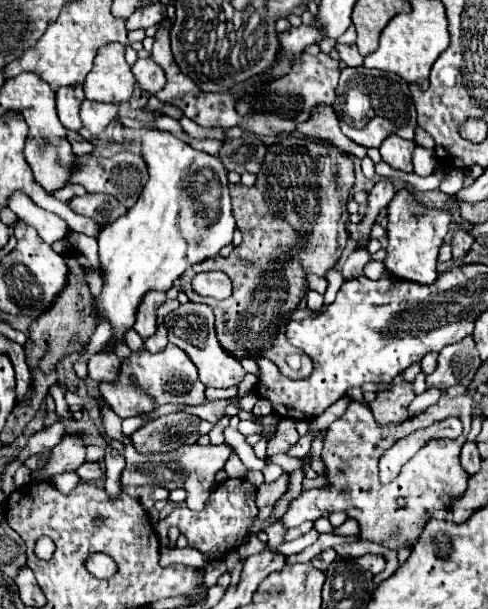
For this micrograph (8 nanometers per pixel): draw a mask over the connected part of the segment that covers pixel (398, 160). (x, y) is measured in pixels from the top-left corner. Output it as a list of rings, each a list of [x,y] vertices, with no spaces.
[[[391,134],[387,140],[383,140],[383,146],[379,150],[381,150],[383,160],[389,166],[411,172],[413,170],[411,156],[413,156],[415,148],[417,148],[415,140],[405,140],[405,138],[399,138],[397,134]]]

